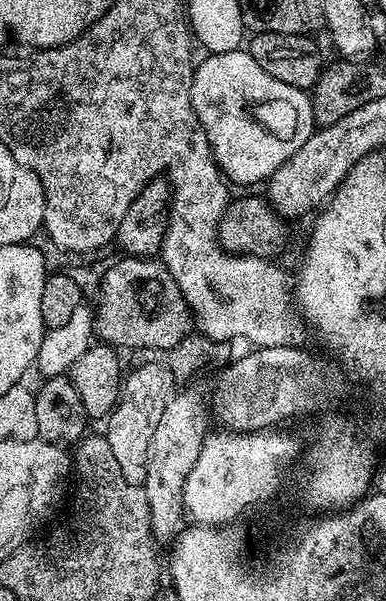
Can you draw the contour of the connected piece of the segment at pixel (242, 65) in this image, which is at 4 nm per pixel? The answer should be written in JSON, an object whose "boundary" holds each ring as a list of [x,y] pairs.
{"boundary":[[[248,49],[204,57],[193,72],[191,104],[213,149],[217,169],[230,183],[264,183],[312,136],[315,123],[310,95],[263,72]]]}

